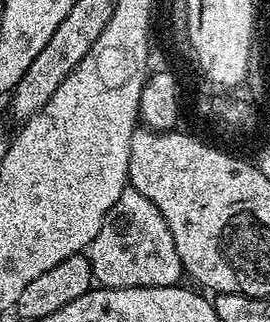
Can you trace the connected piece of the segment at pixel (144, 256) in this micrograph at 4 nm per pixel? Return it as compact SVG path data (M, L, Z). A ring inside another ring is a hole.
M129 185L120 193L116 205L108 209L100 233L90 243L88 258L95 284L103 287L173 287L184 275L168 221L144 193Z

